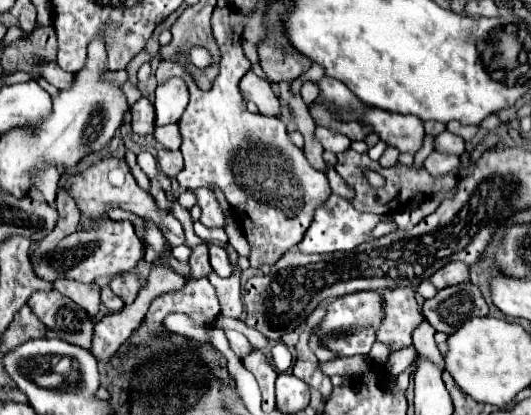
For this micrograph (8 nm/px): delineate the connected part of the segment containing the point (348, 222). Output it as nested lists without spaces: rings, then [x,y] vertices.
[[[331,193],[327,197],[327,201],[323,205],[319,205],[315,209],[315,217],[313,223],[309,225],[309,229],[305,231],[305,237],[299,241],[297,249],[301,253],[335,253],[335,251],[351,251],[357,245],[361,245],[363,241],[367,241],[371,229],[381,221],[381,215],[375,213],[359,213],[353,209],[353,205]]]

